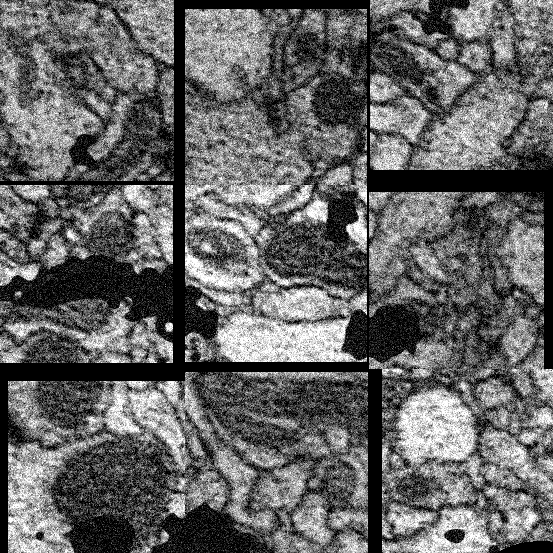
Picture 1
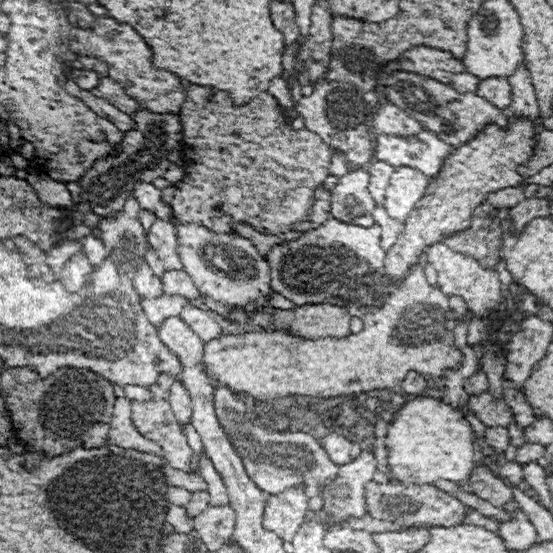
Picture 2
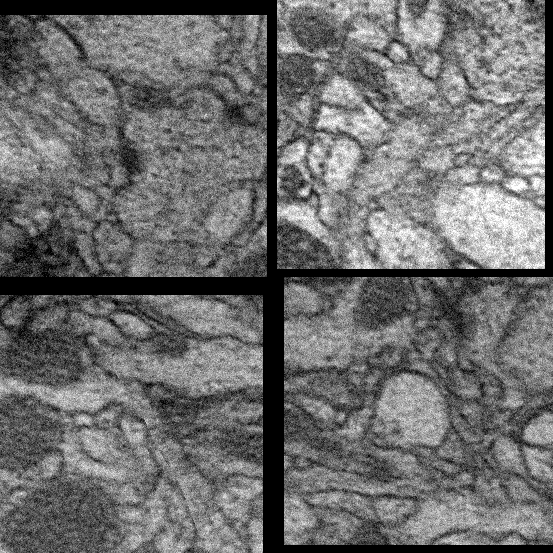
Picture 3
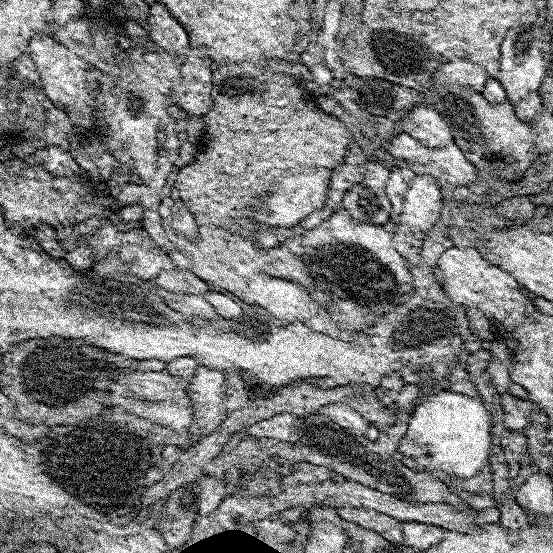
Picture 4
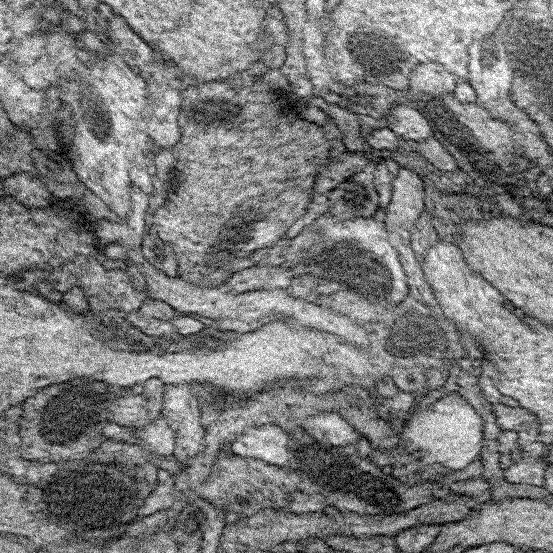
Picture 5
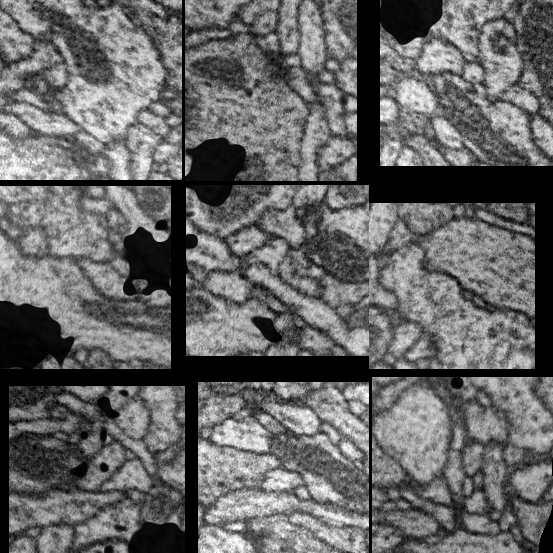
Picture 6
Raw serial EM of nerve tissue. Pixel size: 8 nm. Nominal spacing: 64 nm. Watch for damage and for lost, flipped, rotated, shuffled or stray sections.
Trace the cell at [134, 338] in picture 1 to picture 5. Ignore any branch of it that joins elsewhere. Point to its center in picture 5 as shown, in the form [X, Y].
[153, 389]

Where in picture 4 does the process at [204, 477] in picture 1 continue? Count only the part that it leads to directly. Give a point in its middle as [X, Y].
[212, 490]

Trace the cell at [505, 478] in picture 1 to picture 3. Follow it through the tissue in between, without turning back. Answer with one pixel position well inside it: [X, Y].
[453, 450]

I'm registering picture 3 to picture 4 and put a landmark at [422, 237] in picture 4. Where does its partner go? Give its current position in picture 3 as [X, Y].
[347, 203]

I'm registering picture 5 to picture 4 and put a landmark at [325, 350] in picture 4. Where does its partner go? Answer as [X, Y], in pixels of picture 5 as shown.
[314, 346]

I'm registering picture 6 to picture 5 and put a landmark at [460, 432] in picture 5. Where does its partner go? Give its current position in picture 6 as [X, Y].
[424, 434]

